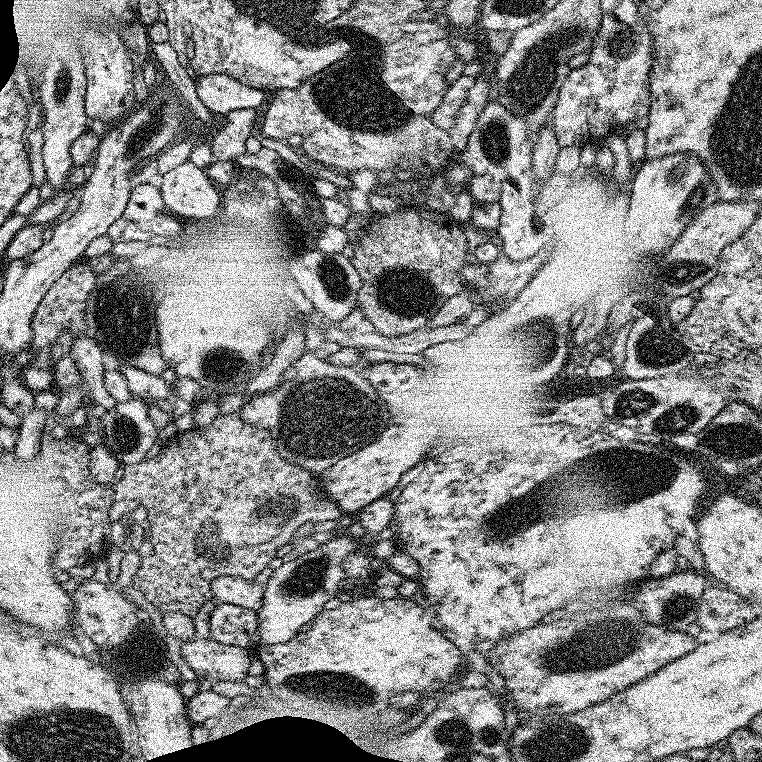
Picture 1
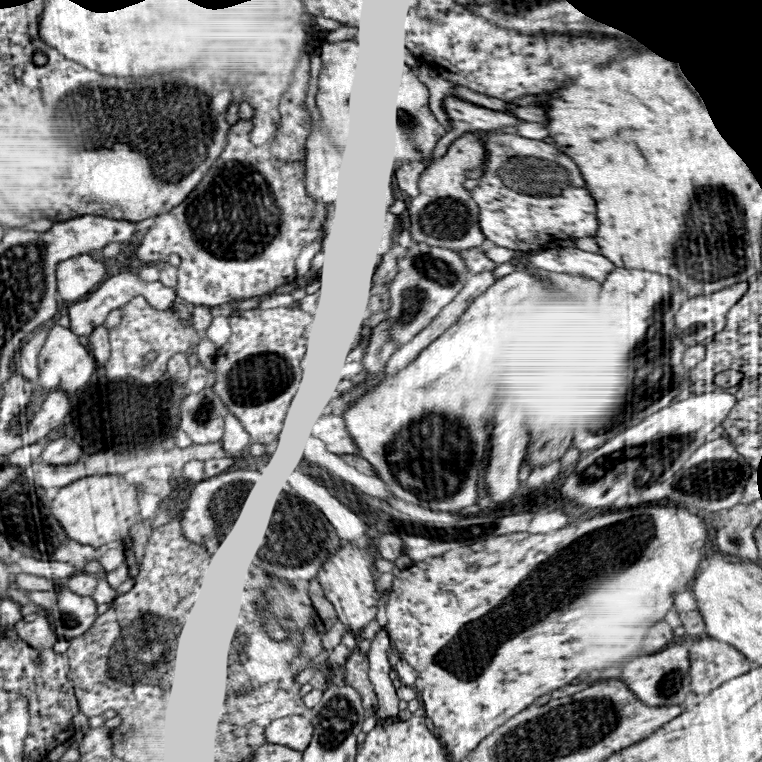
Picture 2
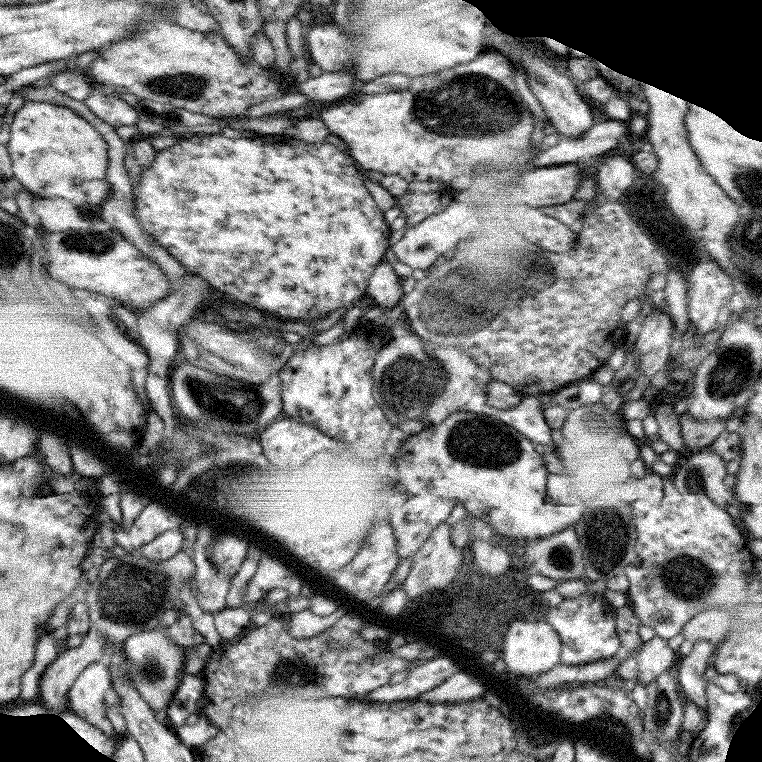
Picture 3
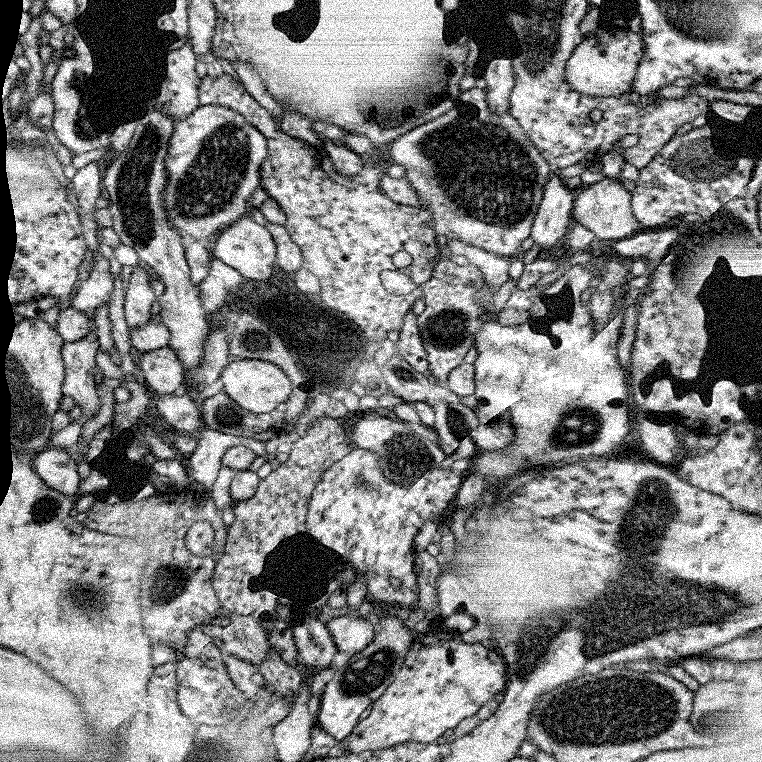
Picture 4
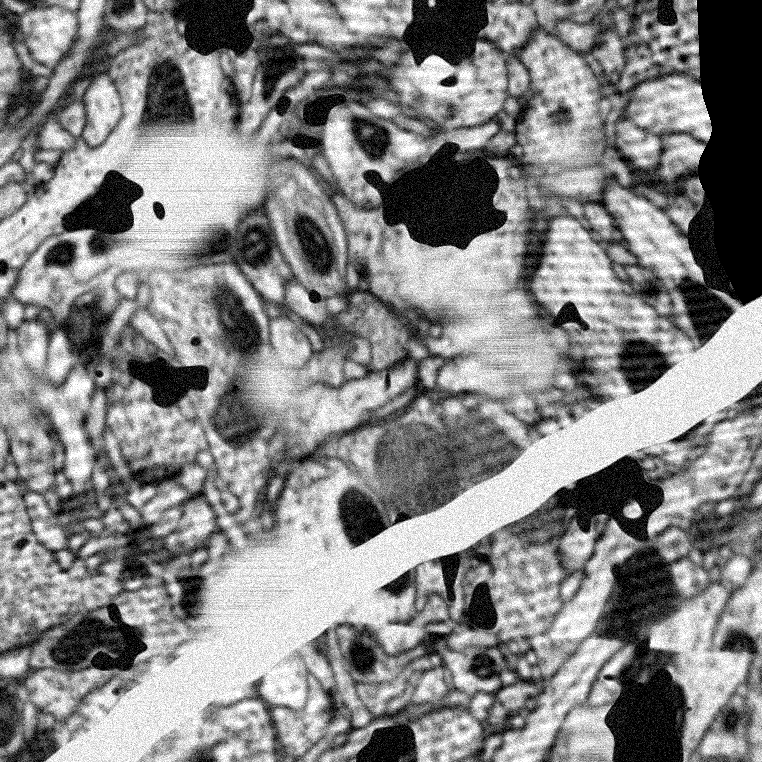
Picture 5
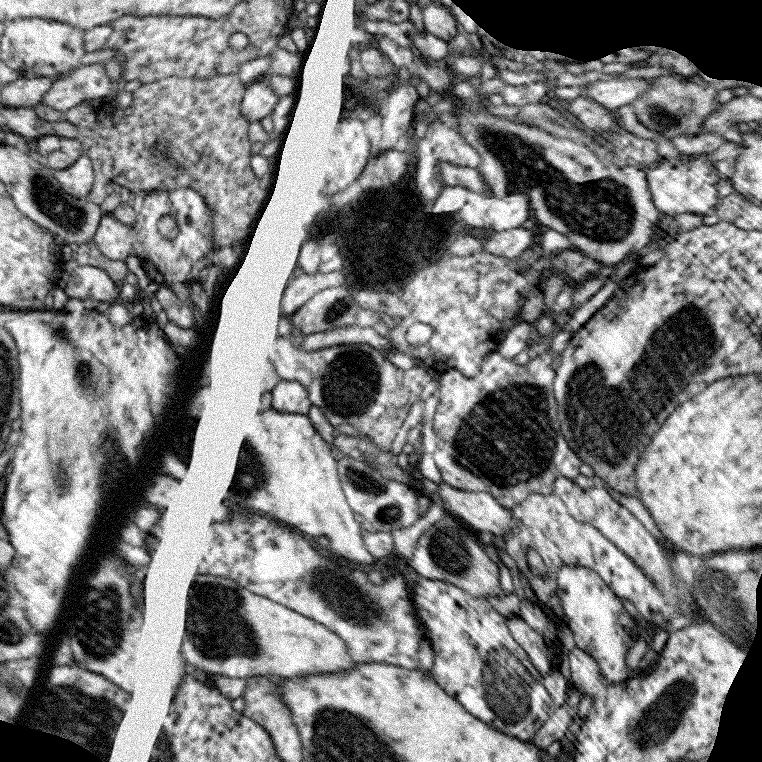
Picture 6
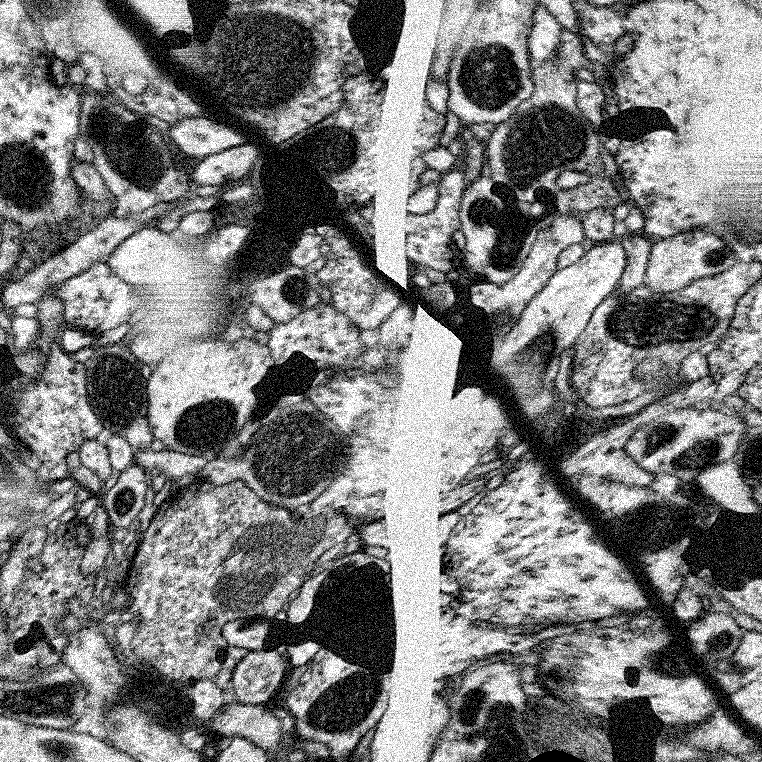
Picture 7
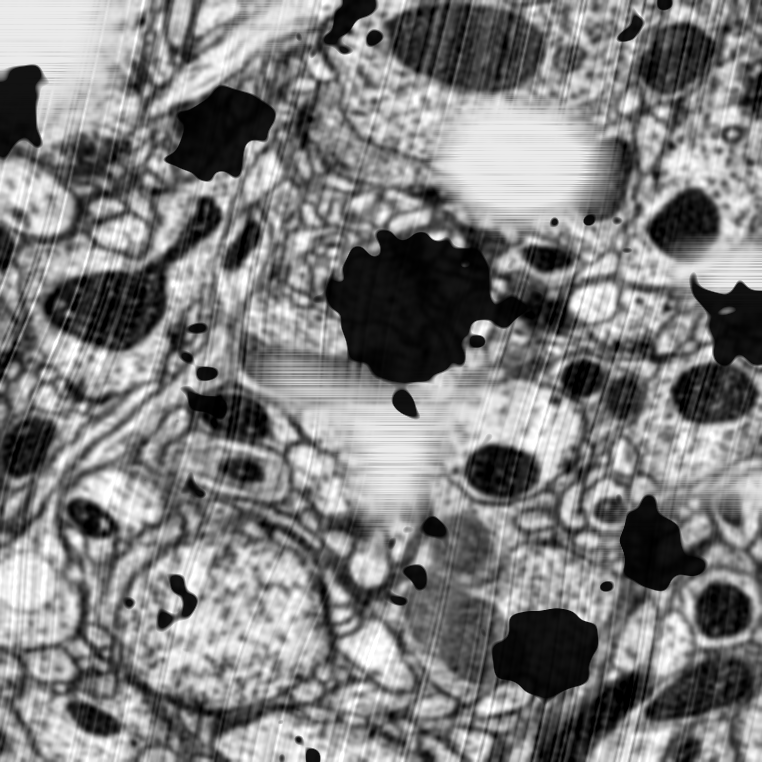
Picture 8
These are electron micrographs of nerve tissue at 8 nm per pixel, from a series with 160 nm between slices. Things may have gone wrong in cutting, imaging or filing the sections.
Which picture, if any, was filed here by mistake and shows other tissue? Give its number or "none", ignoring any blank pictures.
none

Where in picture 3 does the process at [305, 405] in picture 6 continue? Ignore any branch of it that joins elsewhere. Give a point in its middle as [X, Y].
[293, 446]

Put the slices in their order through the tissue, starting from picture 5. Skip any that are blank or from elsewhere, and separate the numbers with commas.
5, 8, 3, 7, 1, 2, 6, 4

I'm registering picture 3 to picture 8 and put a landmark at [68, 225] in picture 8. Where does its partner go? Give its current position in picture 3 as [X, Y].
[11, 434]

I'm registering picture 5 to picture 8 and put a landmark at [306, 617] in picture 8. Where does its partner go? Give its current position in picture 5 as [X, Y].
[440, 311]

